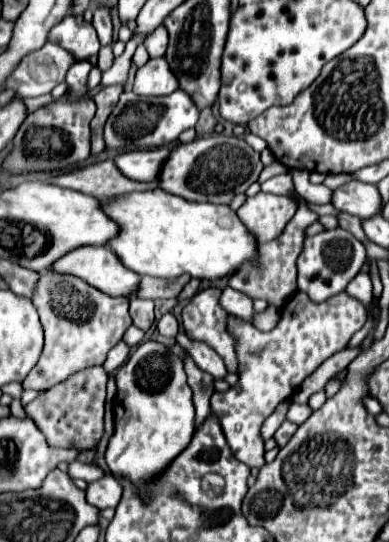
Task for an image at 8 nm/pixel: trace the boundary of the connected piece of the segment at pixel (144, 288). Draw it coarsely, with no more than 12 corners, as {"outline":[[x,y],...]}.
{"outline":[[143,277],[137,297],[177,297],[191,277]]}

